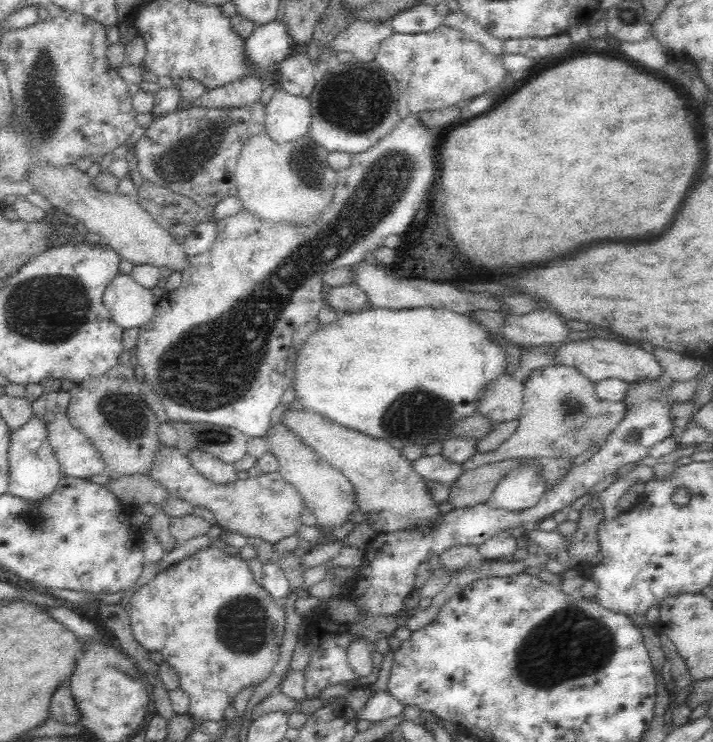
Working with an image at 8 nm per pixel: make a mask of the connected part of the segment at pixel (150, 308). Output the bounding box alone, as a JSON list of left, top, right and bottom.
[103,272,156,329]

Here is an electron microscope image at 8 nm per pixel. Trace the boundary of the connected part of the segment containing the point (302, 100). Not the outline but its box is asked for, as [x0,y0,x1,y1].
[265,88,311,142]

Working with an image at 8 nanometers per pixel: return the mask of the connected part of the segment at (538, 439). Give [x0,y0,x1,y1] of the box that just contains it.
[463,364,630,469]

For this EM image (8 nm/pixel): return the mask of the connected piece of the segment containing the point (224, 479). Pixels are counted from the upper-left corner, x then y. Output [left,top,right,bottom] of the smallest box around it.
[187,450,238,484]

